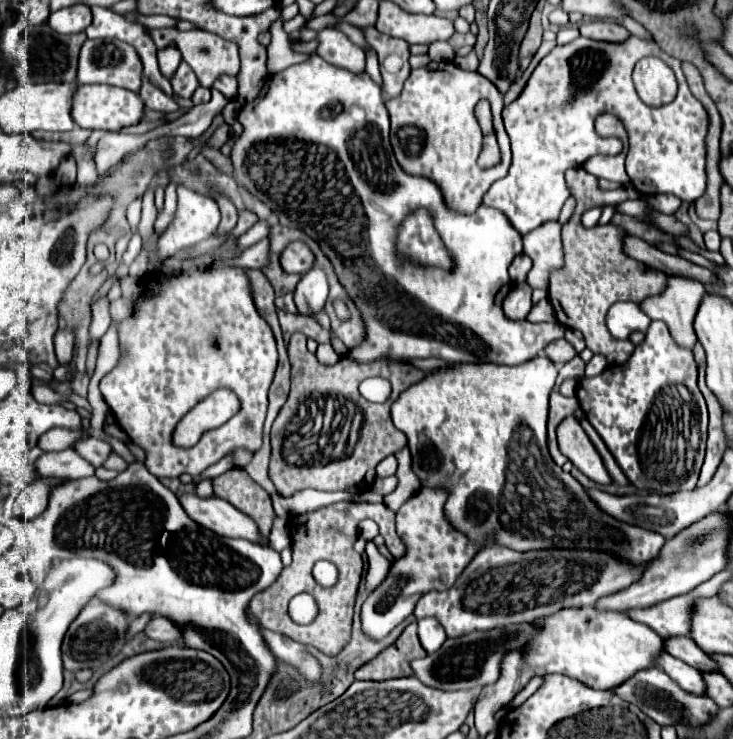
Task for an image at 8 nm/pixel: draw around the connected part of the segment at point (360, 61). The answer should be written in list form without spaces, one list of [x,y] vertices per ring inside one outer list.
[[[324,28],[316,34],[318,48],[316,54],[334,66],[348,68],[350,72],[364,70],[364,50],[356,46],[344,32],[338,28]]]

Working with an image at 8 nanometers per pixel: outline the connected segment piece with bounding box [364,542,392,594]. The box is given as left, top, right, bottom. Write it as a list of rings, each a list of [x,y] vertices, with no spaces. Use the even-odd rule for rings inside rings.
[[[374,542],[366,544],[366,554],[368,554],[368,572],[366,572],[364,588],[370,594],[370,592],[374,592],[386,580],[388,570],[392,566],[392,560],[388,560],[386,556],[382,556]]]

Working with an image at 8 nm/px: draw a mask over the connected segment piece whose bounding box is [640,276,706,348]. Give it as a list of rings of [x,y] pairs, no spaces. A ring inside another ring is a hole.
[[[680,276],[668,278],[668,288],[660,296],[650,296],[640,308],[652,318],[668,324],[674,340],[686,348],[694,348],[694,316],[700,308],[700,302],[706,294],[706,288],[696,280],[682,280]]]

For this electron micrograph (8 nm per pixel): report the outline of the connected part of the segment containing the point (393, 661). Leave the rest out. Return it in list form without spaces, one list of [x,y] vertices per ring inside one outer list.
[[[416,622],[408,624],[406,630],[400,634],[400,638],[388,646],[384,652],[380,652],[376,660],[376,672],[374,680],[386,680],[386,678],[402,678],[412,676],[410,660],[426,656],[424,648],[420,646],[418,634],[416,634]]]

